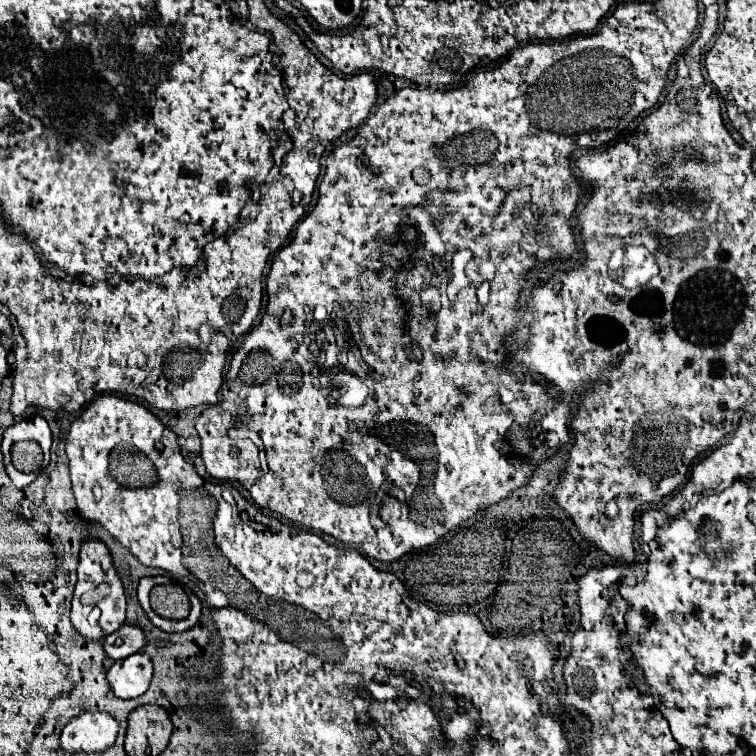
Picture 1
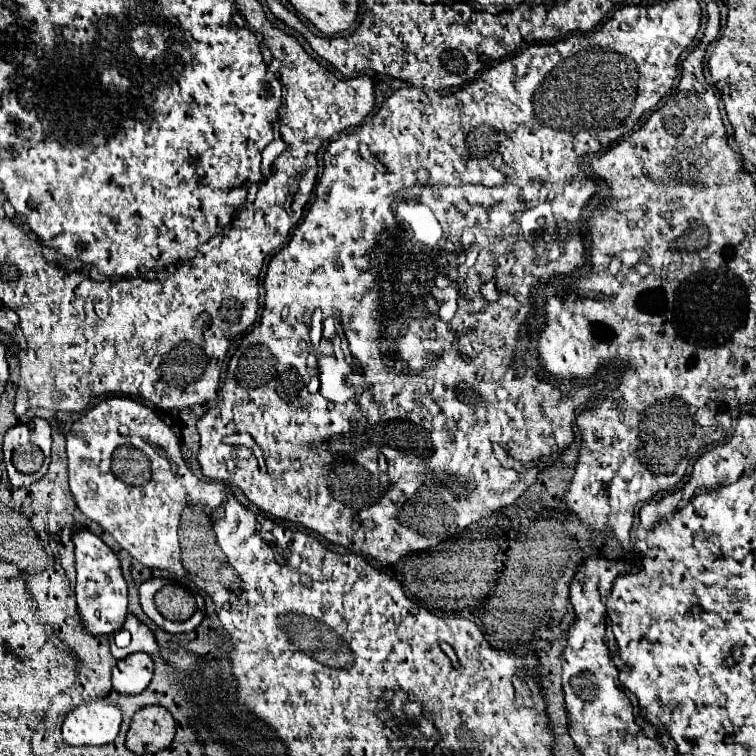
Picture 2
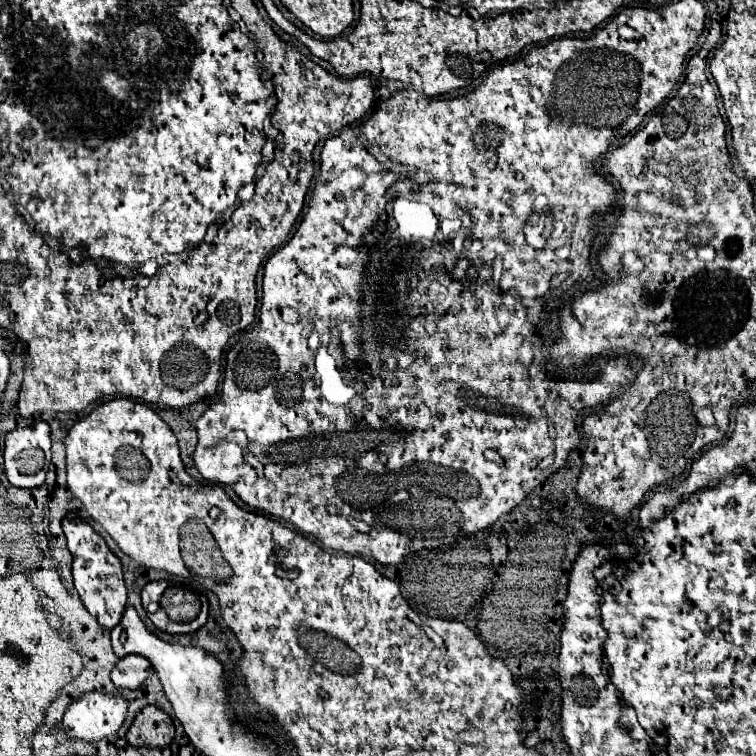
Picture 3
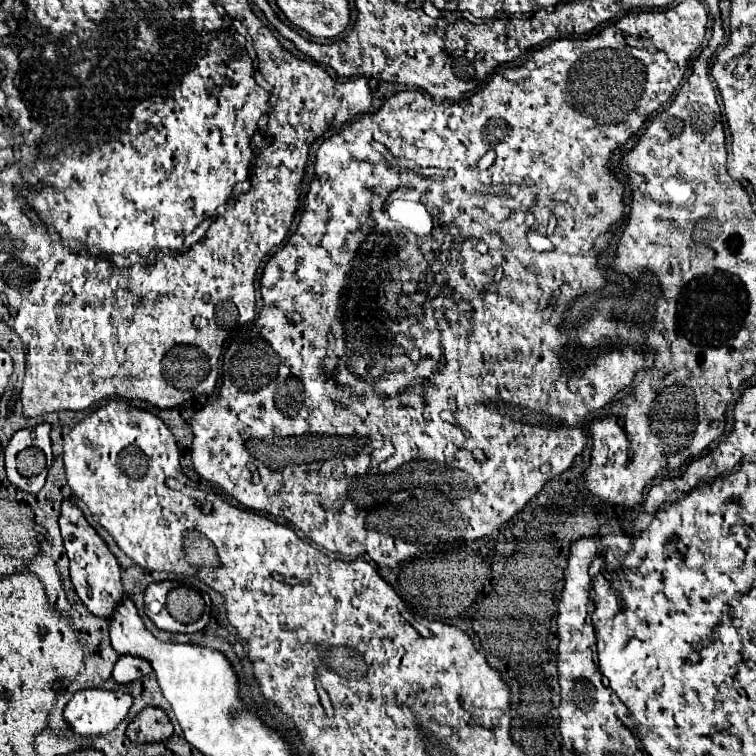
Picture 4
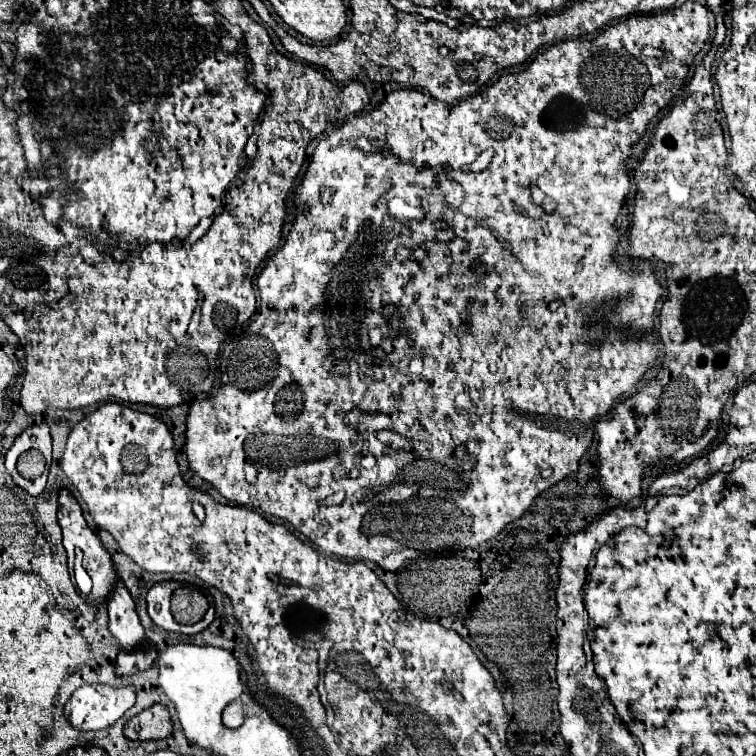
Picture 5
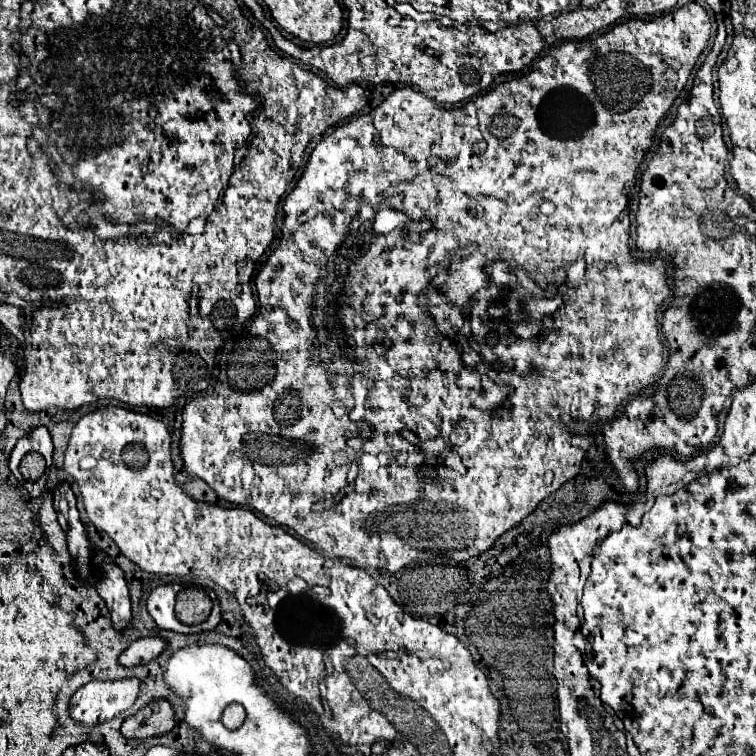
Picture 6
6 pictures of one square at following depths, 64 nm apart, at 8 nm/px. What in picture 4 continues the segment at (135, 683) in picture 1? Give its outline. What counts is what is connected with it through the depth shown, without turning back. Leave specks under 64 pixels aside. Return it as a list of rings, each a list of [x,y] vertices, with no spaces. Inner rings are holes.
[[[120,656],[114,666],[112,678],[118,684],[130,684],[132,680],[138,680],[140,676],[150,674],[150,672],[152,672],[152,668],[146,660],[138,658],[138,656]]]

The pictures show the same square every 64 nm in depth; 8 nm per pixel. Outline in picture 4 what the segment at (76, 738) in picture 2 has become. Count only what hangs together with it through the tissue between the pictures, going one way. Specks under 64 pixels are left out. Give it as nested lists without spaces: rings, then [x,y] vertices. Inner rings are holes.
[[[100,688],[80,690],[64,708],[64,720],[80,736],[112,732],[132,706],[130,694],[116,694]]]

